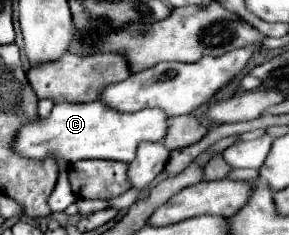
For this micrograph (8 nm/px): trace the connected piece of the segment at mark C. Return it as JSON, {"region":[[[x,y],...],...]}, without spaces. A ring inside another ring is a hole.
{"region":[[[104,102],[90,104],[56,104],[48,120],[40,118],[32,124],[20,128],[16,136],[16,150],[24,158],[44,160],[46,156],[64,158],[66,162],[88,160],[88,158],[104,158],[104,160],[120,160],[130,164],[136,156],[136,148],[140,142],[162,142],[168,130],[170,116],[158,108],[146,108],[134,114],[118,114],[104,106]]]}

